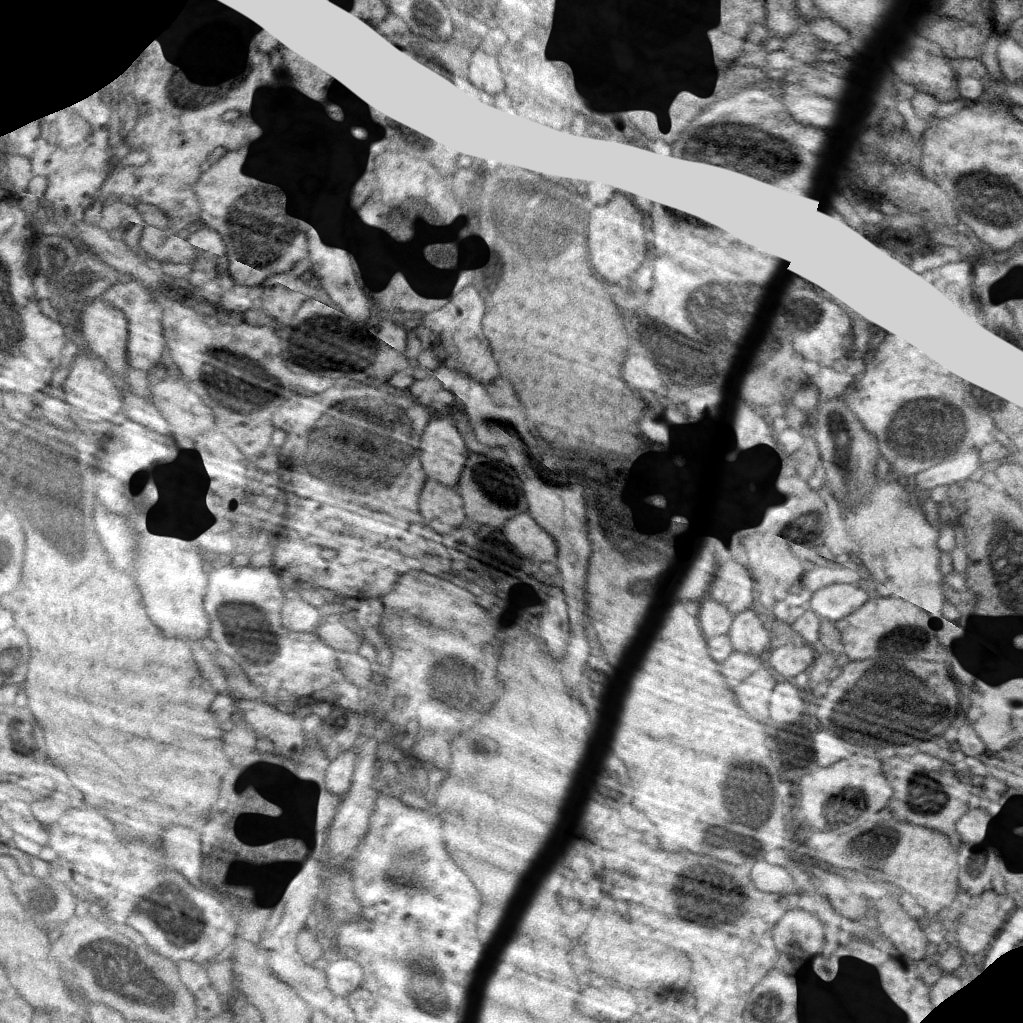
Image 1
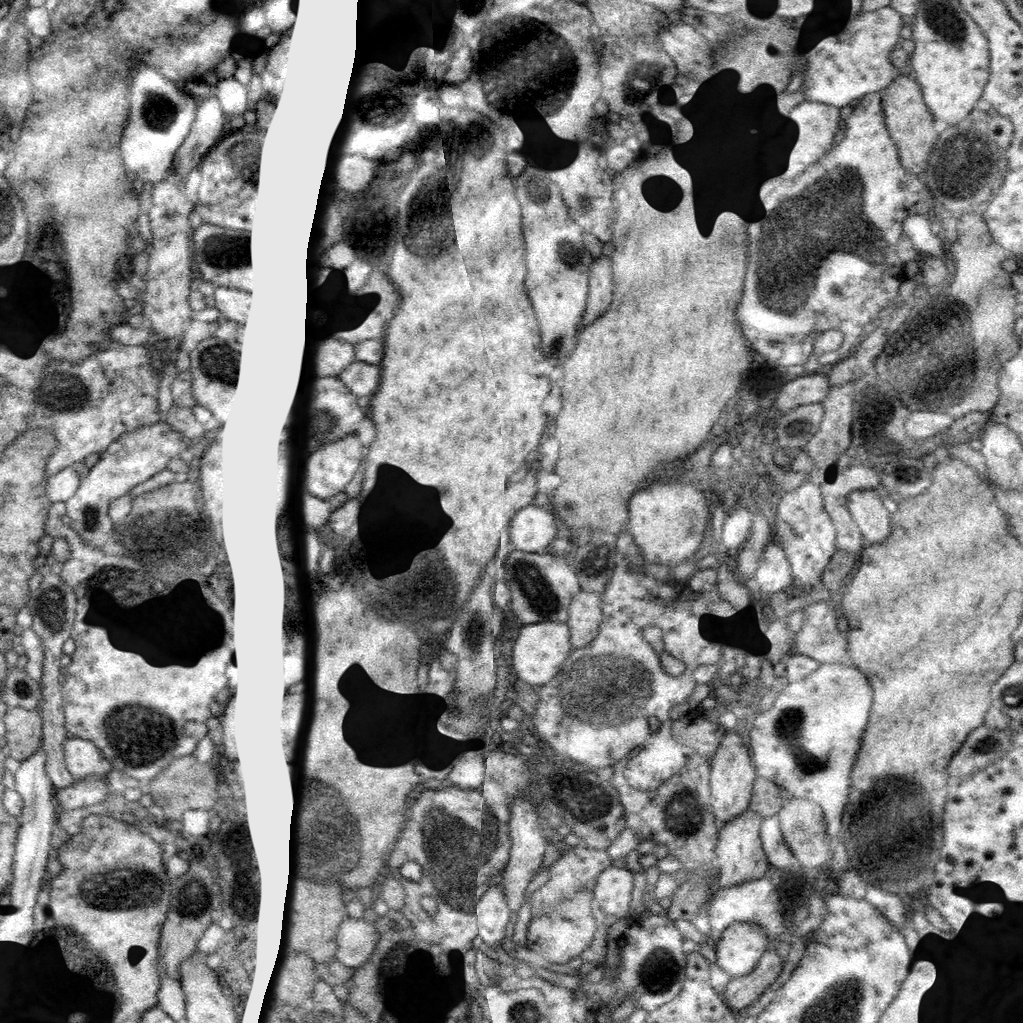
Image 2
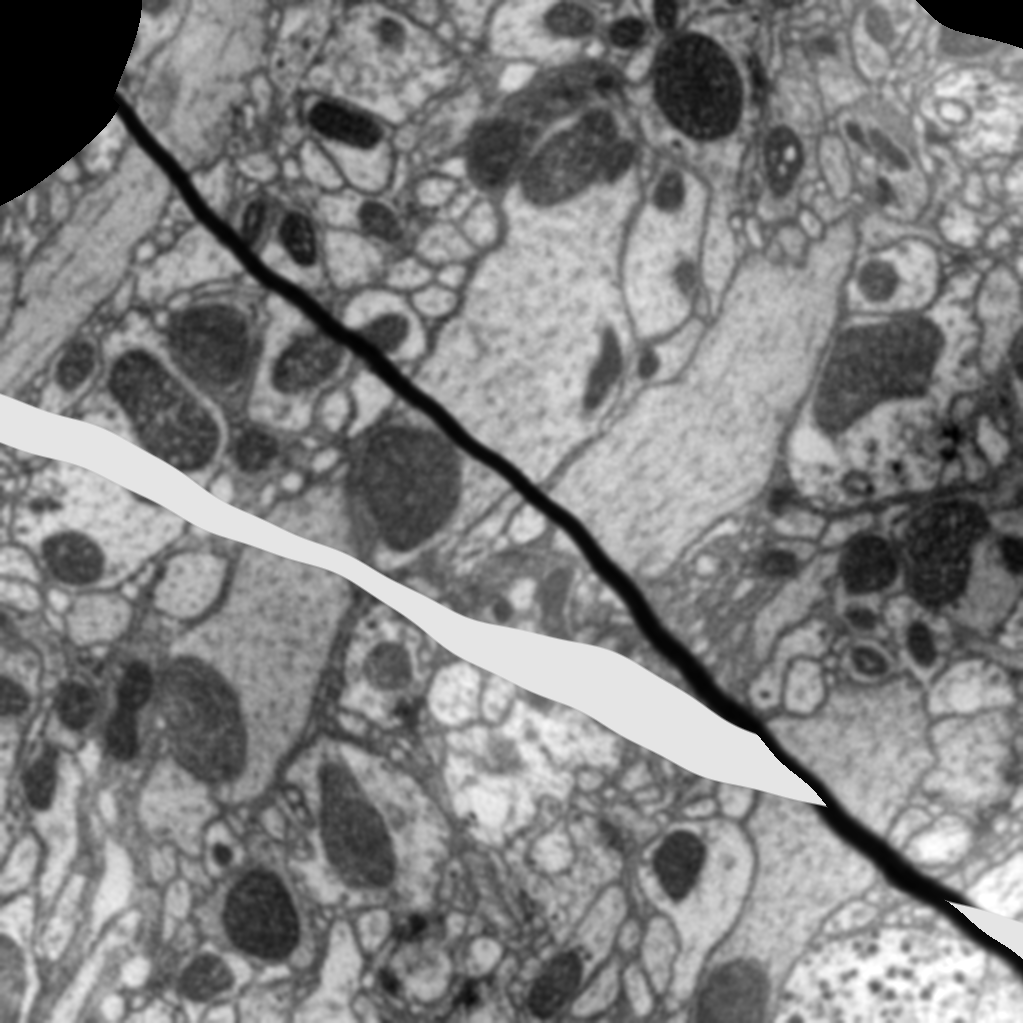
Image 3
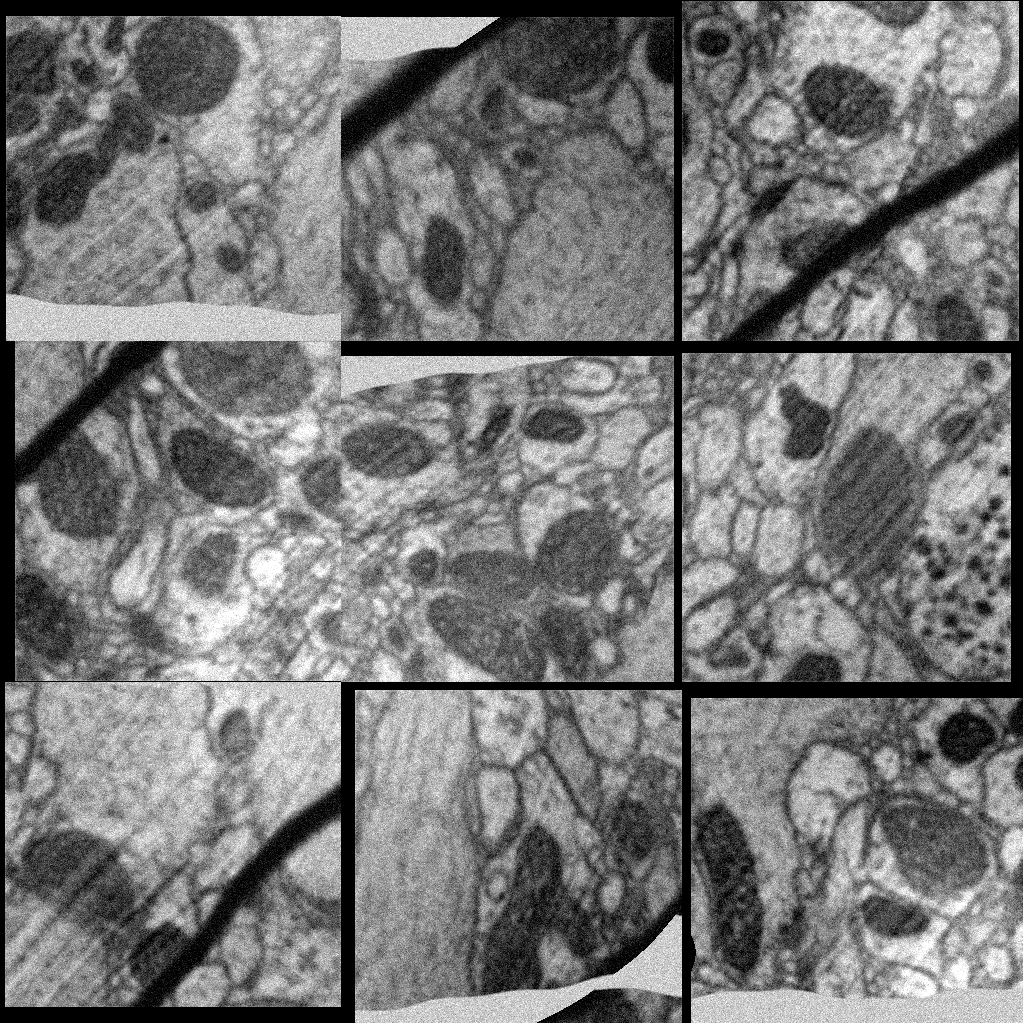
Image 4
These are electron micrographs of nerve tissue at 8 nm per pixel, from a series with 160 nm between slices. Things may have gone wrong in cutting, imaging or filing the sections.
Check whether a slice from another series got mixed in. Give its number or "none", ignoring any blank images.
none

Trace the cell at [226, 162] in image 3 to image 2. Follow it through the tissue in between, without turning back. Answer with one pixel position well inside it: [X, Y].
[7, 388]

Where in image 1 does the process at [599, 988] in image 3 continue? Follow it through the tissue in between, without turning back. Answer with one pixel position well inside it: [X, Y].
[185, 413]

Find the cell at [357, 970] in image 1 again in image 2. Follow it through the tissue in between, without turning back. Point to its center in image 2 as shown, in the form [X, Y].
[917, 229]

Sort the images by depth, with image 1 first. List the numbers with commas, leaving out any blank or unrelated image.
1, 4, 2, 3

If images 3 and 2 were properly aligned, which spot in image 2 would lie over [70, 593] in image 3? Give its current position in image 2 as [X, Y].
[150, 767]

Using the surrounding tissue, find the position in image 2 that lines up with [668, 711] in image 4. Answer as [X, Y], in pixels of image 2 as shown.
[1022, 50]

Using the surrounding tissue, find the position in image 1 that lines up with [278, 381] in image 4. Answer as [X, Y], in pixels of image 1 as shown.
[330, 447]

